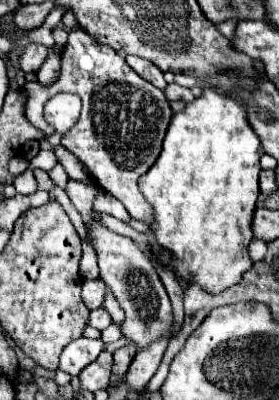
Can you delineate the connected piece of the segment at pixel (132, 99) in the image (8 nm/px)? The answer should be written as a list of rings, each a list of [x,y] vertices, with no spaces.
[[[71,29],[69,41],[63,47],[63,59],[69,63],[61,63],[59,79],[53,85],[37,85],[31,81],[23,87],[27,91],[25,115],[35,127],[51,135],[55,129],[45,121],[43,105],[53,95],[63,91],[79,95],[83,109],[75,127],[63,135],[63,147],[89,169],[101,189],[125,205],[133,219],[153,225],[153,207],[141,195],[137,181],[157,161],[173,113],[163,91],[141,79],[133,69],[129,69],[127,63],[87,63],[95,57],[95,51],[97,45],[91,35],[87,35],[83,29]]]

